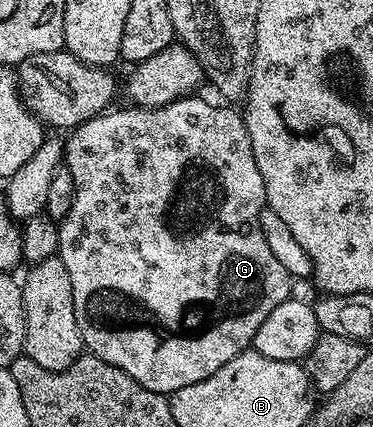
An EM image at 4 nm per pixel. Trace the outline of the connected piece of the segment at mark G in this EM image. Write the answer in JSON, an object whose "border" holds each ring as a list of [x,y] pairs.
{"border":[[[188,94],[159,108],[116,107],[79,125],[65,140],[65,170],[73,178],[75,193],[69,214],[58,221],[57,255],[61,262],[65,262],[65,271],[69,273],[69,283],[73,286],[73,310],[86,351],[125,370],[125,374],[145,386],[145,390],[164,394],[181,390],[181,386],[193,386],[193,382],[205,382],[205,378],[217,374],[225,362],[233,362],[237,354],[248,351],[255,343],[261,322],[265,322],[269,313],[292,295],[293,277],[281,262],[277,262],[265,242],[265,234],[261,232],[261,214],[267,207],[265,182],[261,170],[257,170],[257,158],[253,158],[253,146],[242,115],[231,109],[234,107],[210,104],[207,100],[198,100],[197,96]]]}

